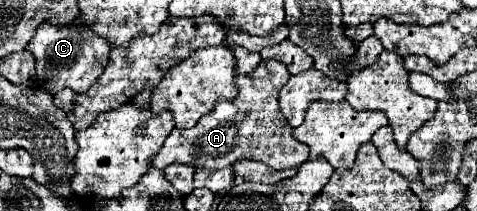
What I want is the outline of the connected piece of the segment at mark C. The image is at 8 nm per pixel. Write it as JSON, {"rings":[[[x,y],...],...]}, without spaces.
{"rings":[[[71,21],[67,25],[39,25],[27,49],[35,55],[39,87],[55,95],[65,87],[73,89],[75,93],[85,93],[107,67],[111,45],[107,45],[103,37],[95,37],[95,33],[87,29],[87,25],[75,25],[75,21]]]}

